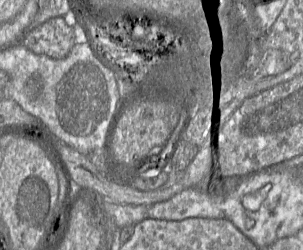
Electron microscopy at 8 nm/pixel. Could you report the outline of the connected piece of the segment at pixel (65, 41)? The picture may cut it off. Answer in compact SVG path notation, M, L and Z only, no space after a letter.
M55 17L35 28L29 27L21 43L35 54L64 59L75 45L75 33L64 17Z

